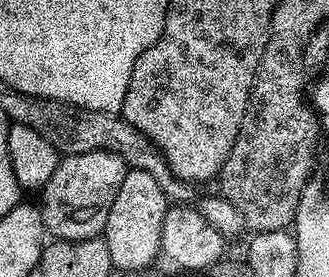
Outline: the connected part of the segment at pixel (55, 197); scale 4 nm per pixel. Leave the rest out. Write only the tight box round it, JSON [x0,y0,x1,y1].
[39,152,126,240]

